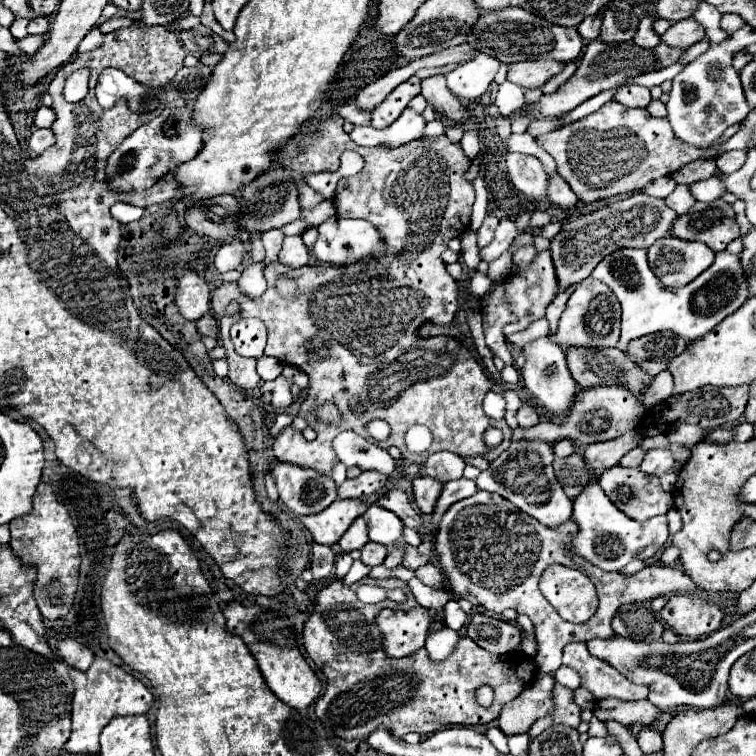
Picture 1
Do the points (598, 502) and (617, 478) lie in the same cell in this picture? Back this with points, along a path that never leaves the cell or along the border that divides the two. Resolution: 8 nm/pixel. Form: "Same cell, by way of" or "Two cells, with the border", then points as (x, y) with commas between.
Two cells, with the border (596, 479), (603, 492), (609, 497), (609, 500), (629, 518), (643, 523), (655, 516), (665, 515)

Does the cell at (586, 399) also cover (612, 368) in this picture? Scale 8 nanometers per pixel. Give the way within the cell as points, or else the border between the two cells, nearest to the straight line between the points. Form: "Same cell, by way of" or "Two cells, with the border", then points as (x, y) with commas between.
Two cells, with the border (580, 389), (594, 388), (597, 386), (627, 386), (627, 388), (635, 395), (635, 398), (638, 399), (640, 403), (642, 403)

